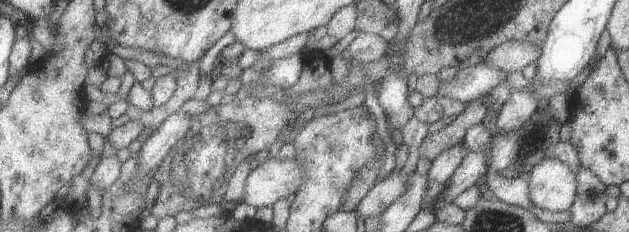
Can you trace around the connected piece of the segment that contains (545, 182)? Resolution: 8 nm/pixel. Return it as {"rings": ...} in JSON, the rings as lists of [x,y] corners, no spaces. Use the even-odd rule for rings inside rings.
{"rings":[[[549,156],[532,168],[531,200],[536,207],[545,211],[570,210],[578,197],[578,175],[560,160]]]}

